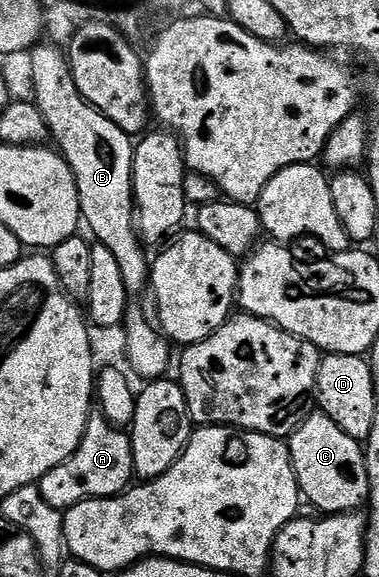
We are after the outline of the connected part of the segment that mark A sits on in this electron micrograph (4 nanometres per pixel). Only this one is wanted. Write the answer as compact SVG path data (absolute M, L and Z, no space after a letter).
M95 412L87 419L83 439L74 453L49 471L37 485L45 504L65 512L90 498L115 498L132 485L135 477L130 433L126 429L118 430L105 415Z

